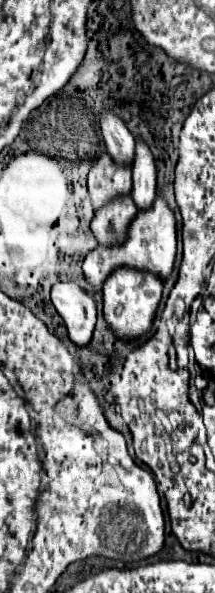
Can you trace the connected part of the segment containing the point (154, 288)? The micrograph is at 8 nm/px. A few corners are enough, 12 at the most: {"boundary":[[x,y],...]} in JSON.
{"boundary":[[116,269],[102,287],[104,321],[120,341],[146,335],[162,281]]}

